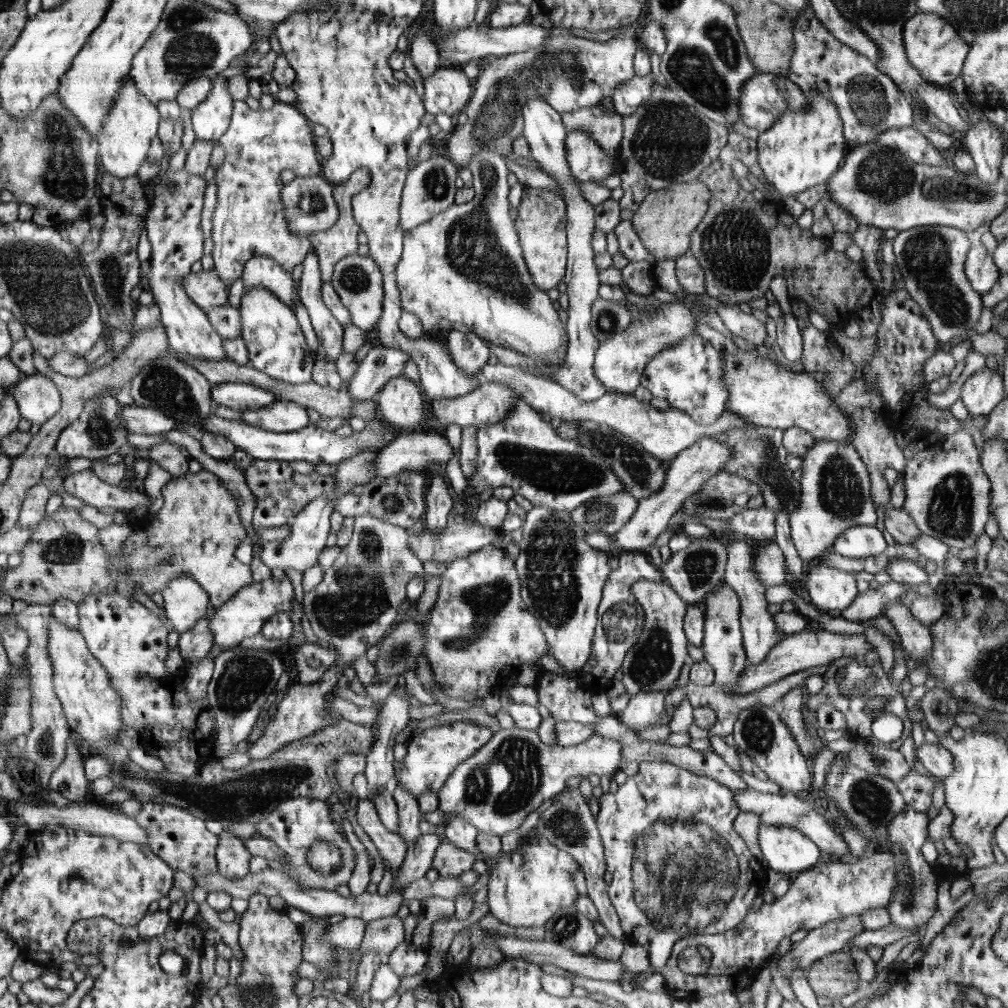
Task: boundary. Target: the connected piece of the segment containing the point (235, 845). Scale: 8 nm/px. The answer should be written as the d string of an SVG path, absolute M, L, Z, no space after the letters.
M227 830L219 834L215 856L219 873L228 879L244 878L253 870L248 863L252 854L248 852L244 841Z

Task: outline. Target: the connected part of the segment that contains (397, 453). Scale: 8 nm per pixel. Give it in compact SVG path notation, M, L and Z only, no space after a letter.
M406 432L379 450L373 468L376 477L388 478L404 470L421 472L426 466L446 466L452 457L453 448L442 432Z

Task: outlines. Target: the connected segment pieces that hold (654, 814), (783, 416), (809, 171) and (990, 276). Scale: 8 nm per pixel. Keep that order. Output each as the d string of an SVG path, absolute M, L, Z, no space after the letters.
M666 761L642 762L640 763L640 771L634 776L629 776L616 792L604 793L599 805L597 828L603 842L607 862L608 898L618 913L622 930L624 930L628 942L640 944L648 951L652 967L651 973L660 972L660 969L664 968L667 960L673 957L674 946L681 938L688 938L699 933L702 935L720 934L738 926L752 909L752 903L756 897L763 895L767 888L768 867L760 864L758 858L754 857L746 847L745 840L735 831L733 822L741 810L733 799L733 792L717 780L707 776L698 776Z
M742 350L736 354L724 353L724 358L723 381L729 386L726 410L756 426L782 431L798 427L817 440L836 440L852 444L853 422L850 422L850 412L838 408L834 404L836 395L827 392L812 375L789 371L770 361L768 357L752 356Z
M806 96L809 108L798 112L785 112L774 124L774 127L760 133L757 139L758 166L764 173L764 179L783 196L798 196L810 188L819 188L826 184L840 168L846 154L844 125L840 120L837 108L825 96Z
M990 222L982 224L976 230L966 232L970 248L964 261L964 273L972 288L981 296L991 292L1002 275L998 272L998 266L981 241L982 234L988 231L990 225Z

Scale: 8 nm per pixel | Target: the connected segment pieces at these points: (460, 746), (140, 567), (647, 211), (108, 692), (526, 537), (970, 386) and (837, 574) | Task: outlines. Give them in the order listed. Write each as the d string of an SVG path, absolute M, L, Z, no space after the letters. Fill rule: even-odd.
M455 719L449 724L427 728L407 743L406 757L402 761L393 763L394 784L407 788L416 798L425 790L440 794L440 790L451 772L470 759L470 756L474 756L474 752L480 751L493 738L493 735L492 730L486 726L459 719Z
M204 468L193 472L188 470L180 476L172 477L162 488L161 494L164 502L156 516L152 517L147 512L136 513L128 520L132 529L125 540L123 558L129 566L129 574L132 575L113 575L117 593L132 599L133 590L136 587L142 587L151 596L154 592L161 592L170 579L180 575L190 575L208 592L211 605L216 608L222 607L240 590L252 584L250 566L244 566L244 563L234 558L238 544L246 538L244 526L238 514L238 500L230 494L230 490L226 489L217 475ZM170 556L174 562L166 565L166 560Z
M702 181L681 183L653 191L631 222L655 260L675 260L690 253L691 234L704 220L710 207L711 190Z
M52 612L47 648L52 660L53 689L61 702L69 728L88 745L94 756L98 755L110 741L117 739L118 732L124 728L125 722L121 717L123 700L110 686L107 670L88 649L80 630L62 625Z
M533 507L527 512L523 523L523 539L519 542L520 553L515 561L524 588L527 608L538 618L540 629L546 634L552 656L564 666L566 673L576 674L590 659L594 648L595 629L599 625L599 605L603 598L603 588L610 578L610 566L606 551L592 548L586 541L588 532L575 524L568 510L552 510L546 507Z
M983 367L962 384L960 399L970 416L986 416L1002 402L1004 395L1002 374Z
M813 563L804 581L812 604L821 612L842 611L859 595L854 574L837 568Z

